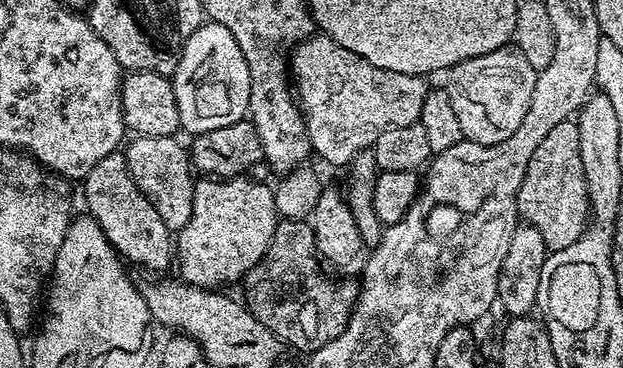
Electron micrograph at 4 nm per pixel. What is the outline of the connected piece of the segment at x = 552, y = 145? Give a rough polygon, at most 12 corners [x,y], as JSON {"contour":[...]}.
{"contour":[[575,120],[530,163],[516,212],[553,253],[590,210]]}

